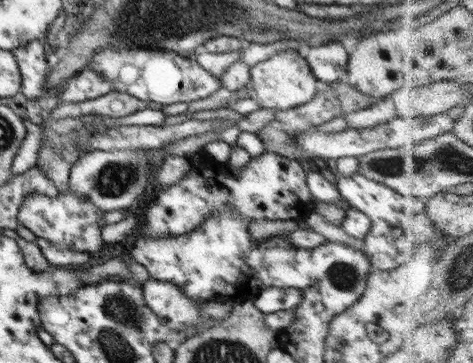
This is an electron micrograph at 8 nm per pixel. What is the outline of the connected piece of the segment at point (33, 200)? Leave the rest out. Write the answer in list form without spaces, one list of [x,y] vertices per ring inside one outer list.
[[[69,187],[65,193],[59,193],[57,197],[31,193],[19,207],[17,220],[37,238],[51,241],[51,244],[59,248],[91,253],[100,250],[105,244],[100,237],[101,229],[106,225],[103,220],[104,214],[105,212],[97,209],[87,197],[75,195]]]

